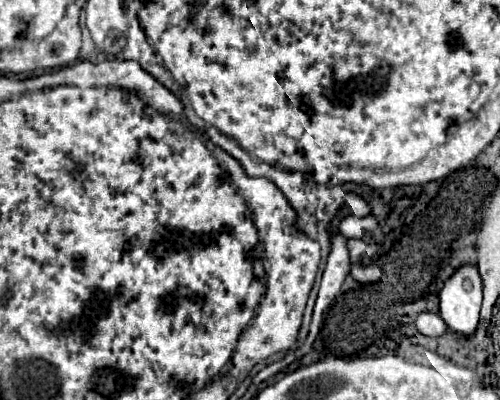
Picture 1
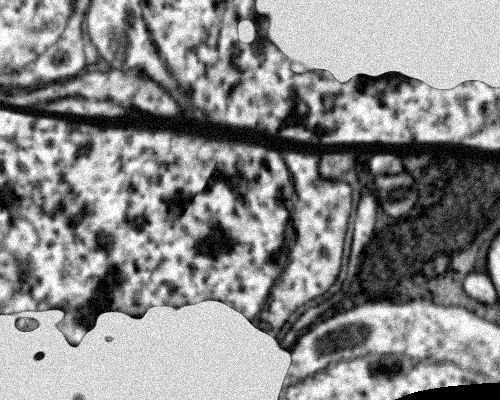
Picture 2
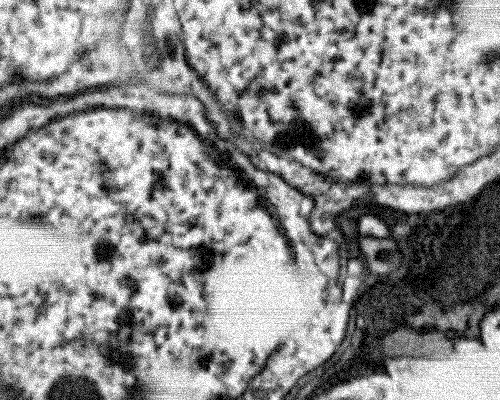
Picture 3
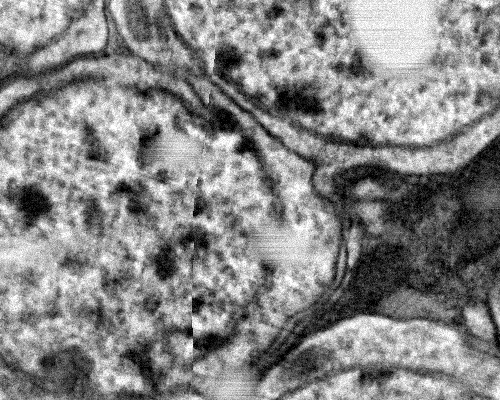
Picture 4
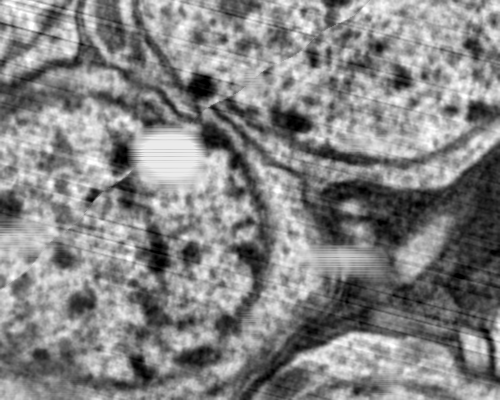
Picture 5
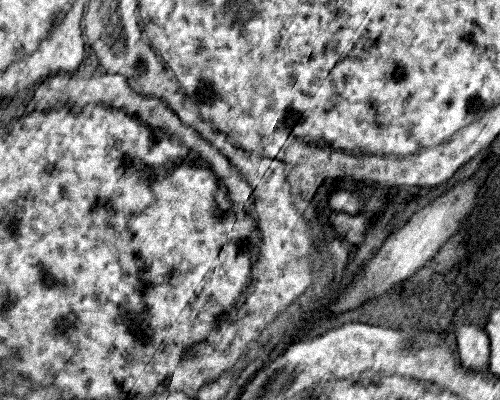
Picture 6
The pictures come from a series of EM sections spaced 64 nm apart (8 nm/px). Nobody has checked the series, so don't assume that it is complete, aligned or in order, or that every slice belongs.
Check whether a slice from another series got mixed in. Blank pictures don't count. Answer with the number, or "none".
none

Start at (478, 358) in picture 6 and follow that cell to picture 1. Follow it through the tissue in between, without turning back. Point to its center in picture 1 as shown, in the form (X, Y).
(429, 324)

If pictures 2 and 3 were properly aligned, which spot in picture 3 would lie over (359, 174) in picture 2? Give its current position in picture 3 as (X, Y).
(351, 233)

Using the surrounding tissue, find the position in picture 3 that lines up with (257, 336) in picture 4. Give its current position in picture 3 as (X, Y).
(266, 394)

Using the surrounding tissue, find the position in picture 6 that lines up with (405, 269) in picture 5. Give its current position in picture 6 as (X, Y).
(401, 263)

